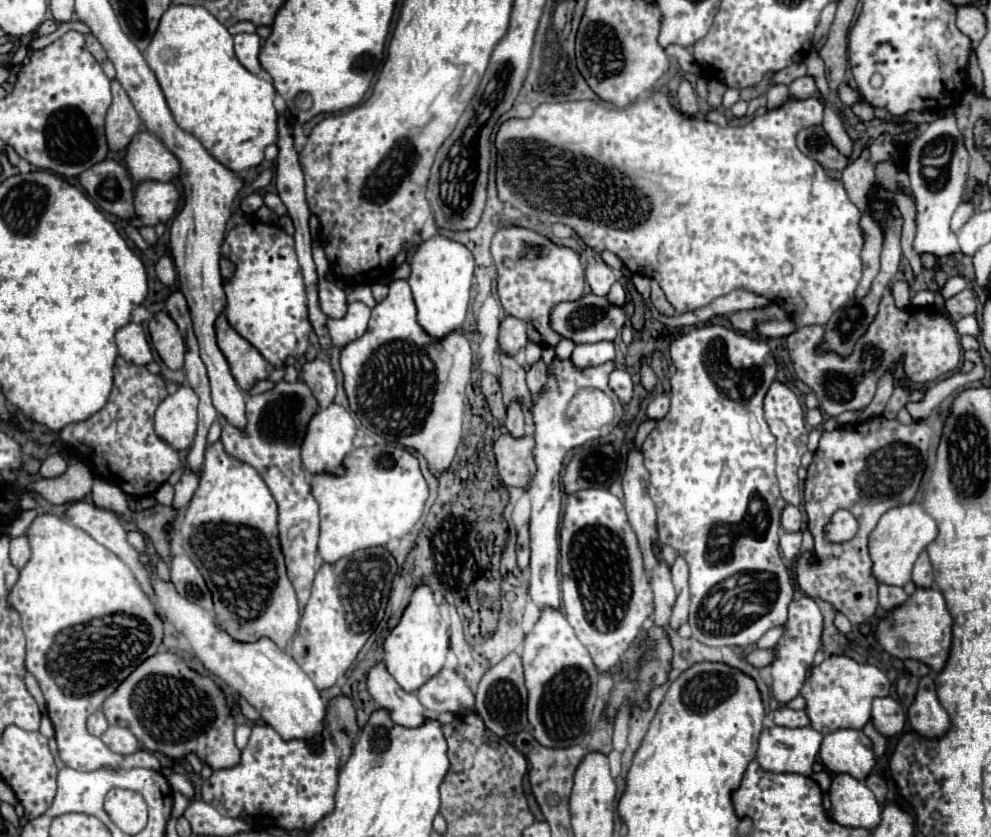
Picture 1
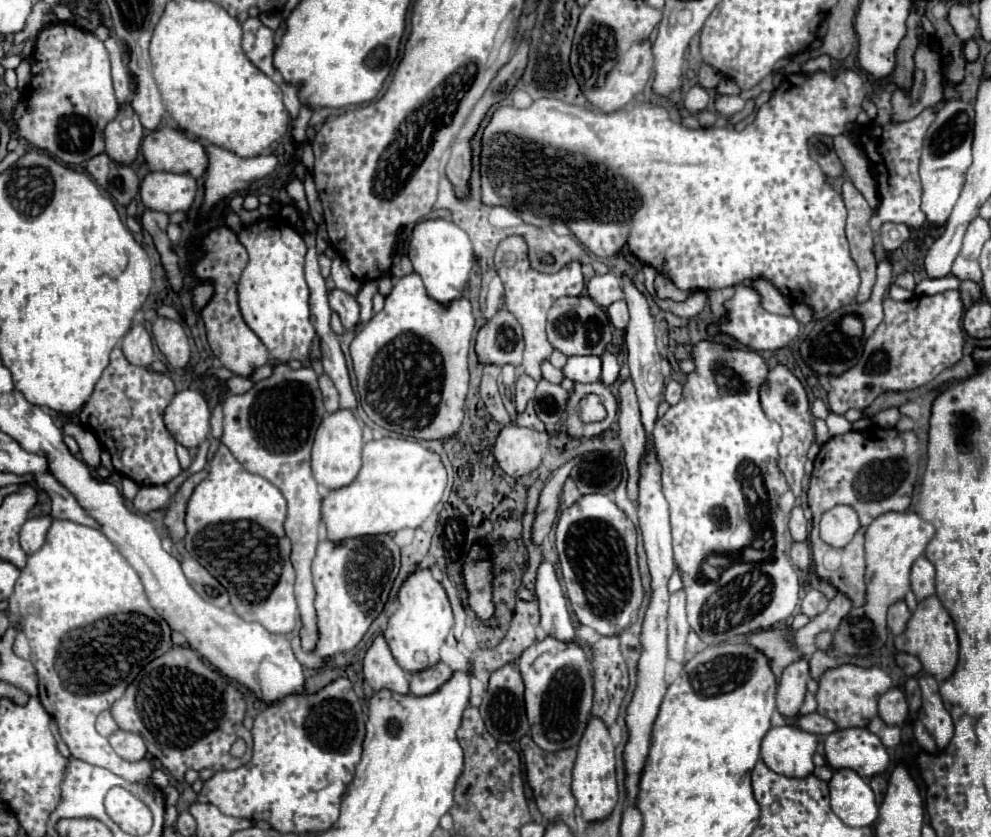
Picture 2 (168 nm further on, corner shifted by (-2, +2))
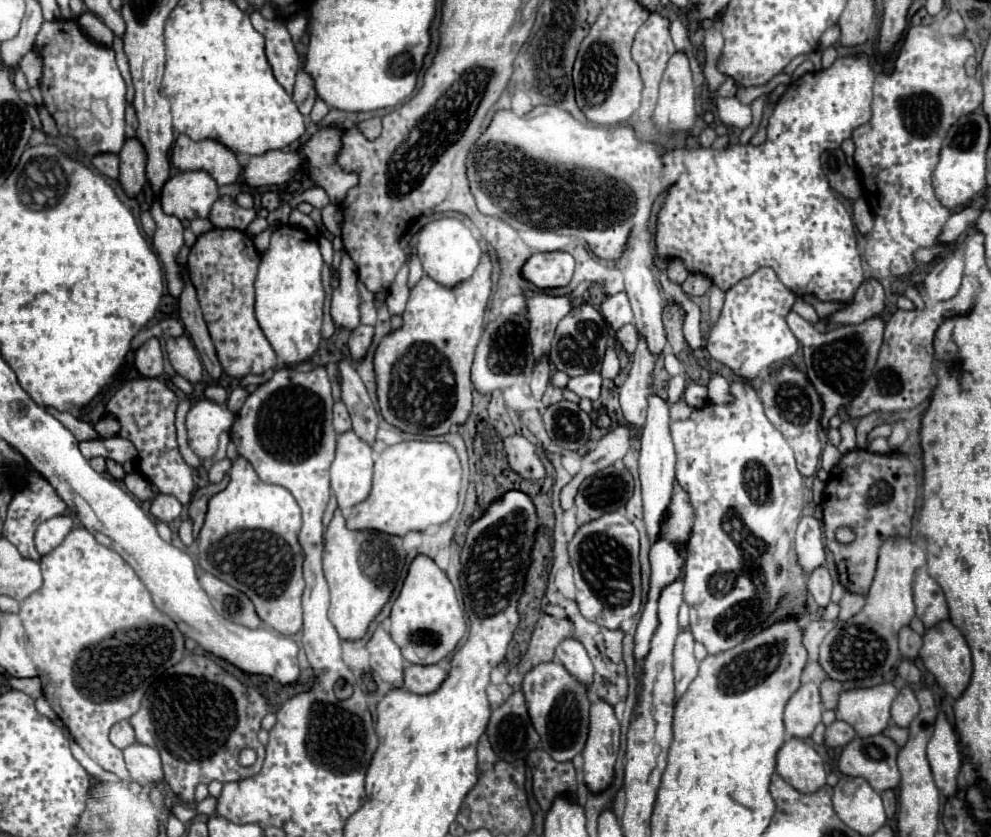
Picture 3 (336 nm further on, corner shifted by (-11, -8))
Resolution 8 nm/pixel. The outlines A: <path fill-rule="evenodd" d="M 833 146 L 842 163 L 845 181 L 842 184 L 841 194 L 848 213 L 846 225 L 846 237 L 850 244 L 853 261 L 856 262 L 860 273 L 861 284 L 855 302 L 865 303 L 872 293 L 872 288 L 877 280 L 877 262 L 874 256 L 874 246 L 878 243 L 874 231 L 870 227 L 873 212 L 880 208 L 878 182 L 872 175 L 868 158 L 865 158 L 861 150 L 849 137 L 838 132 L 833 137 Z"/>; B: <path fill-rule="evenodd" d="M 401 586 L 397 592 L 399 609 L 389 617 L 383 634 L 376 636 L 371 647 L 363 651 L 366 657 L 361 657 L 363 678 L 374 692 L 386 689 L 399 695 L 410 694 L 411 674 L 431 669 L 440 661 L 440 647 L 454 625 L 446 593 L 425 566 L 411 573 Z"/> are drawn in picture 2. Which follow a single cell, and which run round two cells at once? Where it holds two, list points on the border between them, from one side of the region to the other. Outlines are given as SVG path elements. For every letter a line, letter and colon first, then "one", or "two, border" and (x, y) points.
A: two, border (845, 178), (851, 182), (873, 211)
B: two, border (383, 635), (383, 639), (395, 662), (405, 672), (410, 674)

